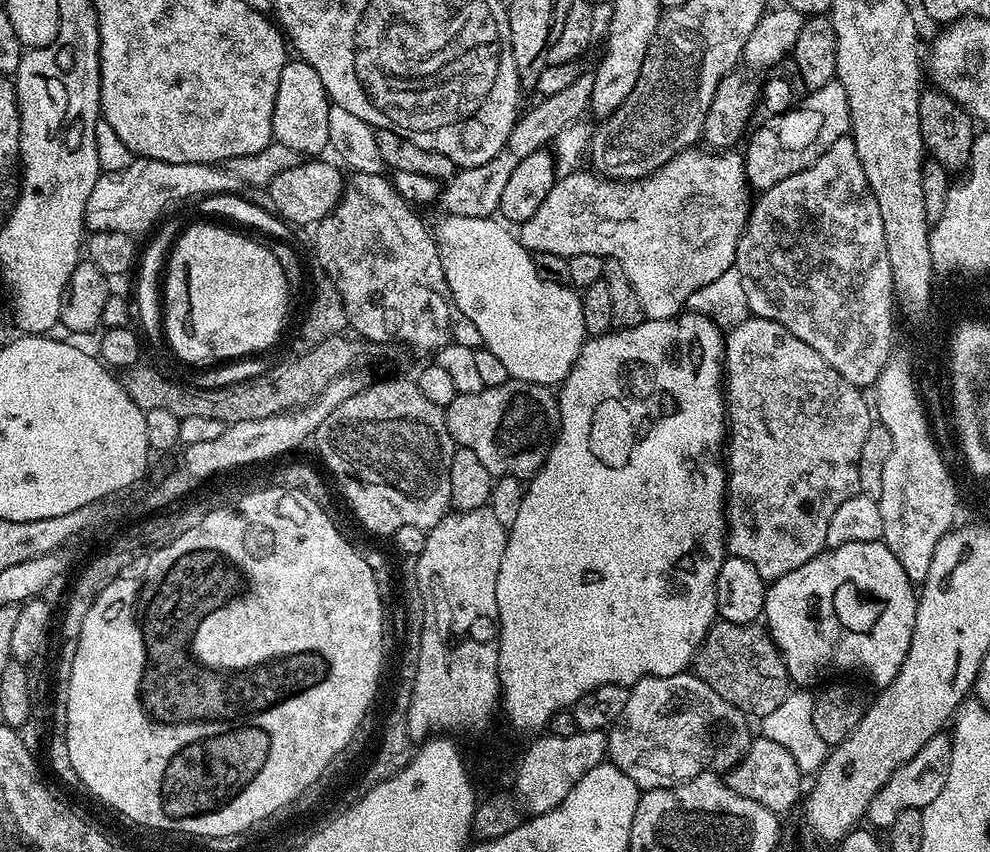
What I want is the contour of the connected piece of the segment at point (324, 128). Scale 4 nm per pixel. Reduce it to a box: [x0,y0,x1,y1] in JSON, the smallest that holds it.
[272,58,330,158]

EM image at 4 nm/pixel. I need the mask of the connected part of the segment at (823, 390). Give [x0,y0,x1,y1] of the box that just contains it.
[722,315,874,582]

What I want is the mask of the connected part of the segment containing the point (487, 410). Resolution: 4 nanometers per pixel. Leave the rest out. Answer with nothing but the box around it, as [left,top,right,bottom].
[444,378,560,481]

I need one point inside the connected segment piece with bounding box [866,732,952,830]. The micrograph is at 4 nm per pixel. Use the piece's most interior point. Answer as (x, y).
(916, 783)

